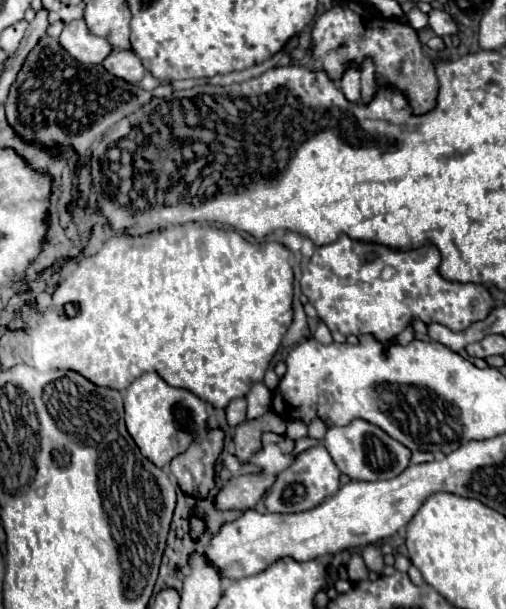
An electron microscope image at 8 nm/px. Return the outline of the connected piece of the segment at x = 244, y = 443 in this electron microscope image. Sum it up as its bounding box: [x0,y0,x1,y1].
[234,411,286,461]

